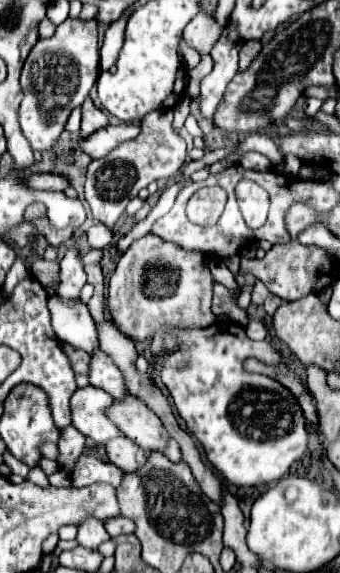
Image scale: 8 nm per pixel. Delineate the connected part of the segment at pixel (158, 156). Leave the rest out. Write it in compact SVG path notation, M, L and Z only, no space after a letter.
M159 109L155 113L149 113L141 121L141 133L115 147L107 157L93 159L87 169L87 181L85 181L85 199L91 207L91 213L97 221L101 221L105 227L113 227L119 217L125 213L127 203L137 197L139 189L145 189L151 181L157 179L169 179L175 177L181 167L185 165L187 153L185 153L185 139L173 131L171 127L173 111L171 109Z

